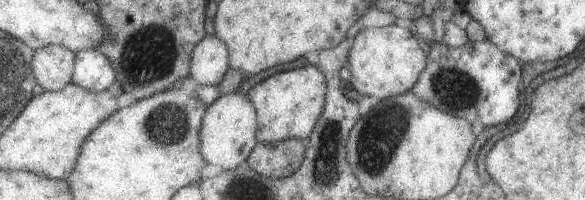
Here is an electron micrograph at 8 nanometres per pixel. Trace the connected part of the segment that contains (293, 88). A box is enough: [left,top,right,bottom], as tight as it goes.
[248,64,328,143]

